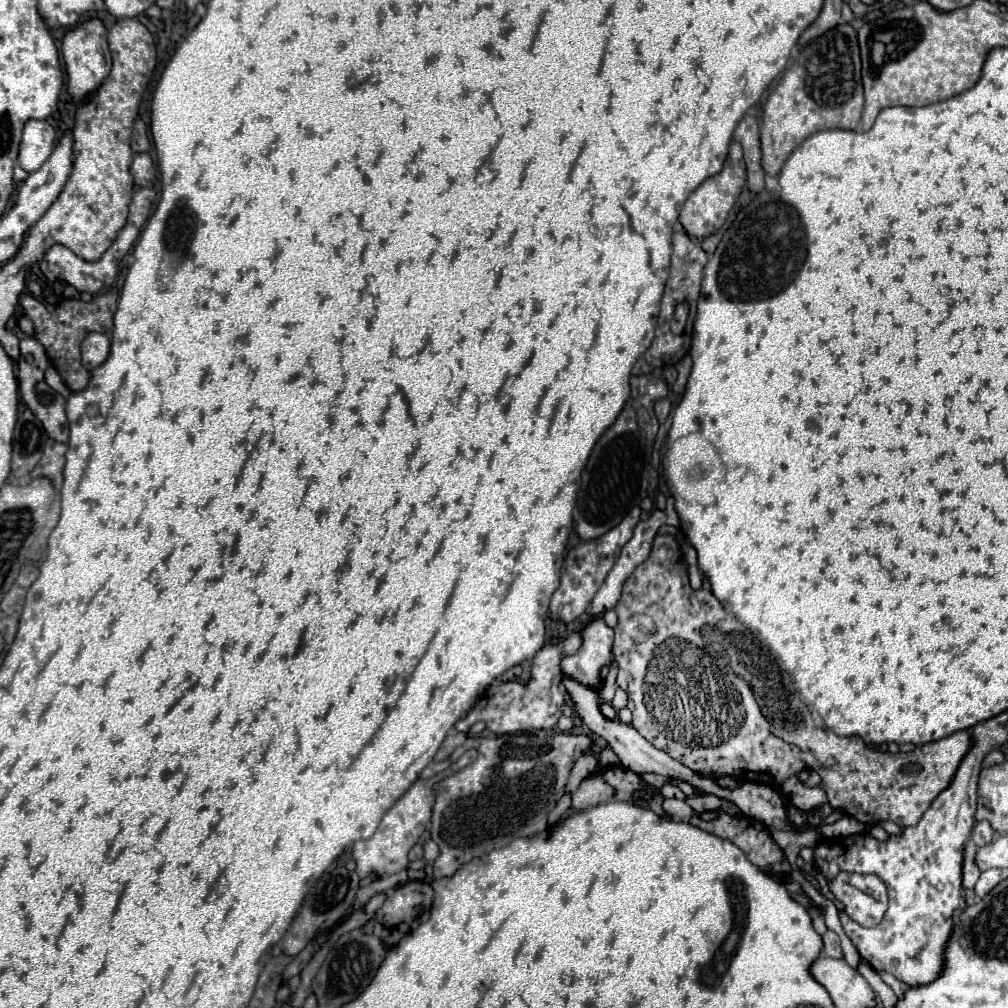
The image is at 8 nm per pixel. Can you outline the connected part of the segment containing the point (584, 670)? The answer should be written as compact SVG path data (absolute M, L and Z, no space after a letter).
M593 617L581 629L581 647L575 655L561 659L561 669L565 675L589 685L599 687L599 669L611 663L613 629L603 621L603 617Z

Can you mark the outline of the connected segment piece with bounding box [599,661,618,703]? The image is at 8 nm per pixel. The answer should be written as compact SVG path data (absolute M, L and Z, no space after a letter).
M612 661L602 691L599 694L599 698L604 702L610 703L610 701L612 701L612 699L614 698L615 692L617 690L616 685L617 671L618 671L617 663L615 663L615 661Z

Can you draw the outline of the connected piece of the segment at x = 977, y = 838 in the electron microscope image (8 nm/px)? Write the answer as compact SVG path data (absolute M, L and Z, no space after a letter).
M979 821L975 827L973 827L973 833L971 833L971 839L977 843L977 847L985 847L991 843L993 839L993 829L987 821Z

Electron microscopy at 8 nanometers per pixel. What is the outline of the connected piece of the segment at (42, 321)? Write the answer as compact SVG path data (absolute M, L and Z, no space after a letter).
M109 289L105 293L95 295L91 303L77 301L77 299L65 299L51 313L33 295L23 295L21 305L23 305L25 313L29 315L29 319L33 321L33 325L35 325L35 331L37 331L35 339L47 349L47 355L49 355L53 367L59 371L59 375L63 377L63 381L67 383L67 387L71 391L83 391L87 387L87 383L89 383L89 377L91 377L89 371L81 365L81 341L93 331L111 333L113 315L117 311L117 303L119 303L117 289Z

